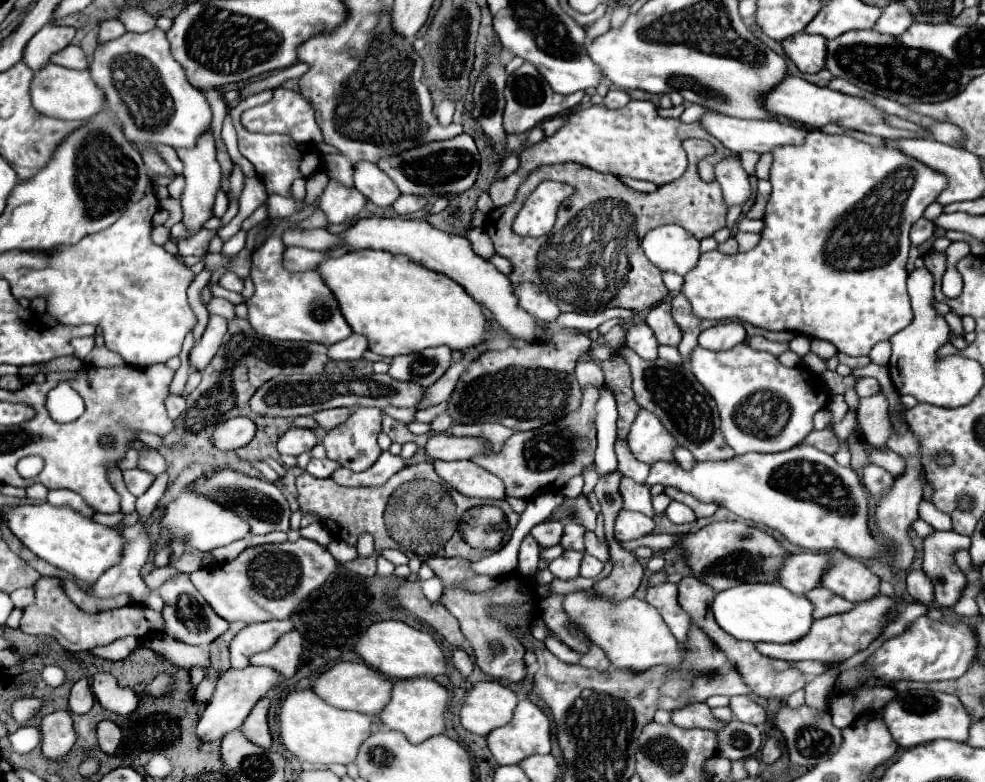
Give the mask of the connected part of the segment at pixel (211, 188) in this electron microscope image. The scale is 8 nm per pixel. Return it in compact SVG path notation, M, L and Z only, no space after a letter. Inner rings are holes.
M208 129L206 133L202 133L198 137L200 141L196 141L196 145L192 149L176 149L178 159L184 163L184 193L182 193L182 211L184 211L184 225L188 227L188 235L194 235L198 229L202 229L202 223L206 219L212 217L212 205L214 205L214 197L216 191L220 187L220 163L216 161L216 145L214 145L214 135L212 129Z

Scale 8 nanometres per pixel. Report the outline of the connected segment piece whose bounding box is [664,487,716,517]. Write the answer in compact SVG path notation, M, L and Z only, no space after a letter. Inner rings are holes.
M668 487L668 489L664 491L664 493L666 493L668 497L672 497L674 501L686 503L686 505L696 513L696 517L710 517L710 515L714 515L714 511L716 511L716 505L714 505L714 503L702 503L702 501L694 499L692 495L681 492L682 491L678 491L676 487Z

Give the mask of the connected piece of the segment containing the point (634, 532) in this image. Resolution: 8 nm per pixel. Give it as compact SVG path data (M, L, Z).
M622 509L616 517L614 535L618 541L632 541L632 539L648 535L652 529L654 529L654 521L646 517L644 513Z

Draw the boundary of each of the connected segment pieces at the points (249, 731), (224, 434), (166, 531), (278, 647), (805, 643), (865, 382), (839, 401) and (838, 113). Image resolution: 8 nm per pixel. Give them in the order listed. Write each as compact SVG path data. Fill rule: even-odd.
M262 699L258 701L258 705L252 709L252 713L248 715L248 719L242 725L242 733L256 745L262 745L266 749L272 747L272 737L270 737L270 729L268 729L268 709L270 709L270 699Z
M234 417L216 427L212 433L212 445L220 451L236 451L252 441L256 433L256 425L248 417Z
M184 491L180 497L172 499L166 505L164 517L160 521L160 533L164 537L168 537L170 541L182 541L182 543L186 539L186 545L200 551L212 551L216 547L230 545L236 539L244 539L248 531L250 531L248 525L244 525L244 521L240 521L236 513L232 513L230 509L224 509L222 505L216 505L208 497L200 497L190 491ZM202 513L204 513L204 519L202 519Z
M298 631L286 633L268 653L258 653L256 657L252 657L250 663L272 667L290 679L296 675L298 667L302 665L302 651L304 651L302 643L304 637Z
M878 593L876 597L872 597L868 601L856 603L854 609L844 613L844 615L832 615L832 617L824 617L824 619L814 621L808 635L804 635L802 639L798 639L794 643L784 643L784 645L756 643L756 649L760 649L760 653L764 653L768 657L784 659L784 661L790 661L790 663L802 661L802 659L814 659L814 661L822 661L826 665L836 665L836 663L850 659L858 651L864 651L874 639L878 639L880 633L882 633L884 617L888 617L888 613L892 613L900 605L902 603L898 599Z
M862 377L862 379L856 381L854 389L856 389L858 397L870 397L880 389L880 385L878 385L878 381L874 377Z
M832 395L830 403L828 403L828 409L834 413L832 423L836 423L836 421L840 421L840 417L844 417L846 407L848 407L848 405L846 405L846 401L844 401L844 397L842 397L842 395Z
M788 75L772 93L768 93L768 97L764 99L764 105L768 105L770 113L782 115L786 119L794 119L800 121L804 125L808 125L810 129L820 129L826 123L838 123L846 129L858 129L870 135L878 135L882 139L894 139L894 137L908 137L908 131L890 127L884 121L884 111L874 107L868 99L862 97L852 97L852 95L844 95L840 91L832 91L828 87L818 87L814 83L808 83L802 77L792 77Z

